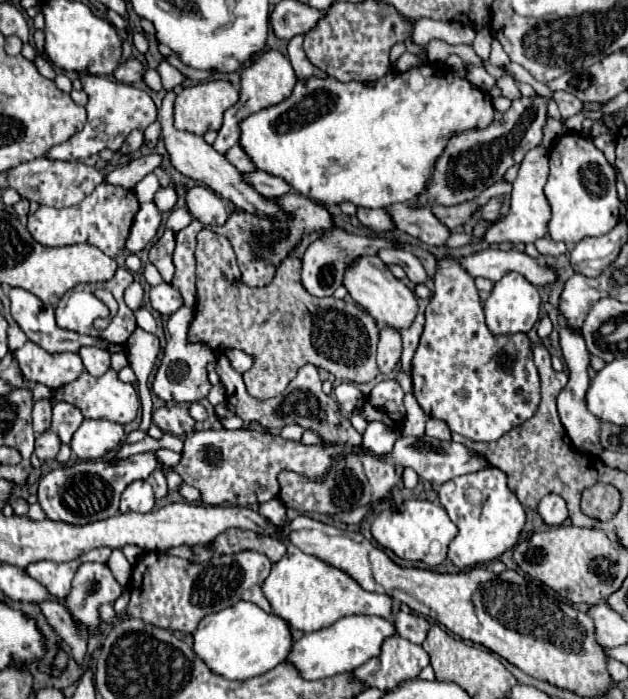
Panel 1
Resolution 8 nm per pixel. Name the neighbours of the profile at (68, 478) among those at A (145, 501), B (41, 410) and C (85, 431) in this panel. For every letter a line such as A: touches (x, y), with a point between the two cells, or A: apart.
A: touches (125, 488)
B: apart
C: touches (86, 460)

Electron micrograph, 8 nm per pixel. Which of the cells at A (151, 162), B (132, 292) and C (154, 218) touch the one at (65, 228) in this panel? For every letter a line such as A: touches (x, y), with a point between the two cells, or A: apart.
A: touches (117, 186)
B: apart
C: touches (130, 227)

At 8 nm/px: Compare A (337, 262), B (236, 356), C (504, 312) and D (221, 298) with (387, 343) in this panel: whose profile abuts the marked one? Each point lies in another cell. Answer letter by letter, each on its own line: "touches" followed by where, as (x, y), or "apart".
A: apart
B: apart
C: apart
D: touches (376, 349)

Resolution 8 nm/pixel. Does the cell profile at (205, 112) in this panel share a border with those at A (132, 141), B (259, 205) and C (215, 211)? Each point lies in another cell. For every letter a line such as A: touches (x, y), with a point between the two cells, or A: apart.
A: apart
B: touches (173, 120)
C: apart

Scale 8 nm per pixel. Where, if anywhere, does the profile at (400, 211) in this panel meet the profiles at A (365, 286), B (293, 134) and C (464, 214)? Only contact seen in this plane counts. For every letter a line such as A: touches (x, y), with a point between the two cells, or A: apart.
A: apart
B: touches (400, 202)
C: touches (440, 219)

